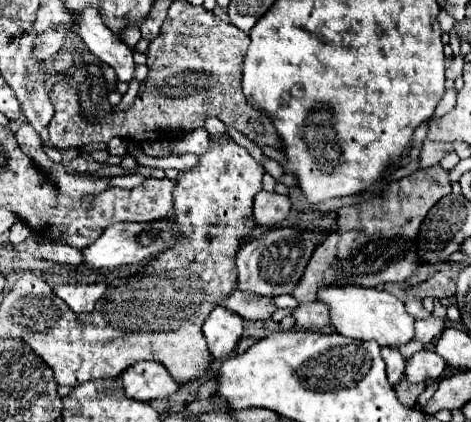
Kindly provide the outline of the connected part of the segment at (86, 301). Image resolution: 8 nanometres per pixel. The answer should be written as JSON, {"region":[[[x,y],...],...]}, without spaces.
{"region":[[[56,285],[54,293],[74,311],[74,313],[92,313],[96,301],[104,295],[106,285]]]}

